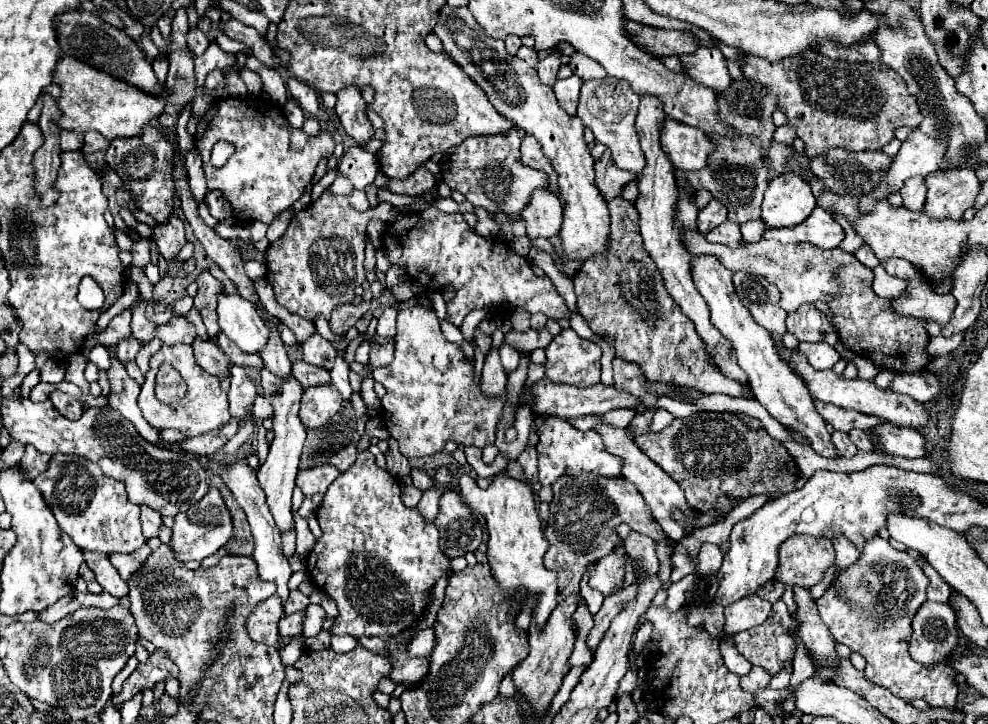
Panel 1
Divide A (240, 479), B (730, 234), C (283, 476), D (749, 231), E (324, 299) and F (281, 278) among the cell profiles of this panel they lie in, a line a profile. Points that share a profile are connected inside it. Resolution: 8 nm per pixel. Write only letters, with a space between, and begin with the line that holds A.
A
B
C
D
E F

